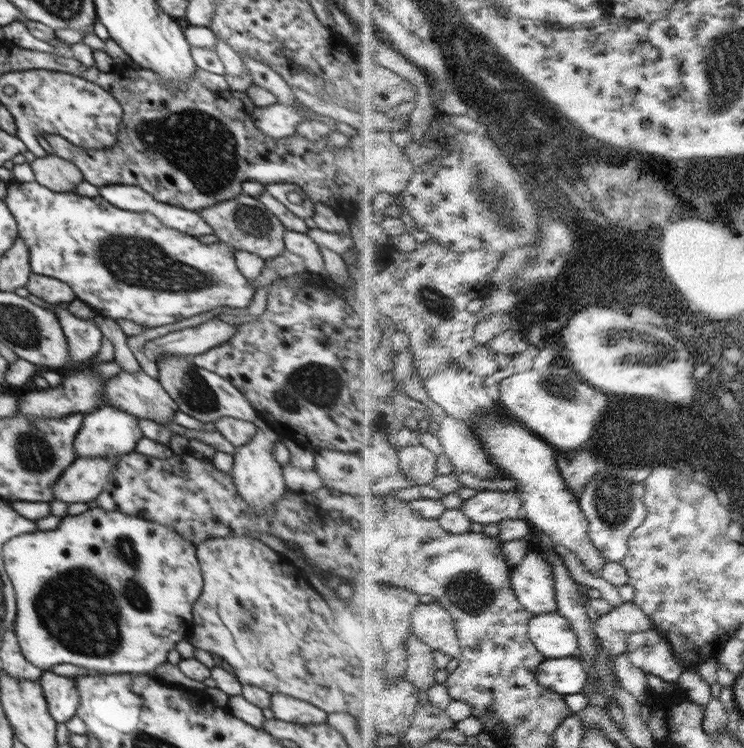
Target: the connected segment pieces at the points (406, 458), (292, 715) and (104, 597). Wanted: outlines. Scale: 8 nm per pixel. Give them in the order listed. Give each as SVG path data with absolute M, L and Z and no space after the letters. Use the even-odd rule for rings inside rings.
M416 444L400 448L401 466L413 484L426 486L438 478L438 454L428 446Z
M274 694L272 696L272 712L274 718L294 724L324 724L333 720L324 710L309 702L286 696L286 694Z
M102 507L89 508L77 515L67 514L60 519L55 530L20 534L8 540L2 548L3 563L16 592L17 614L14 630L22 654L28 662L32 662L42 671L48 671L56 664L74 664L74 666L84 666L100 672L148 674L154 671L156 667L167 661L168 652L176 648L176 643L188 639L193 632L193 606L203 592L203 574L197 559L197 545L182 537L172 527L142 520L134 515L124 514L122 511L106 511ZM124 580L130 582L130 586L134 586L134 590L130 588L130 594L126 592L128 588L122 584Z

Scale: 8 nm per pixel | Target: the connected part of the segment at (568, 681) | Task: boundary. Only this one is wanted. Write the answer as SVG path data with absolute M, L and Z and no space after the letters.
M578 657L548 658L538 670L538 678L553 691L578 694L588 684L588 669Z

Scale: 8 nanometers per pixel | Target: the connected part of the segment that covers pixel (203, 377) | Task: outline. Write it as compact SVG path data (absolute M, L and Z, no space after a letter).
M161 356L157 362L158 381L172 401L177 404L178 411L186 413L196 420L216 423L220 418L230 417L255 423L258 418L256 409L230 383L210 370L194 364L187 356Z

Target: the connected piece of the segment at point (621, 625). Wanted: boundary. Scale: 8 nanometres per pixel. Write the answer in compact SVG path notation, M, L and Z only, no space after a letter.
M626 602L597 620L598 636L604 641L606 649L618 657L627 654L632 633L652 628L652 617L636 602Z

